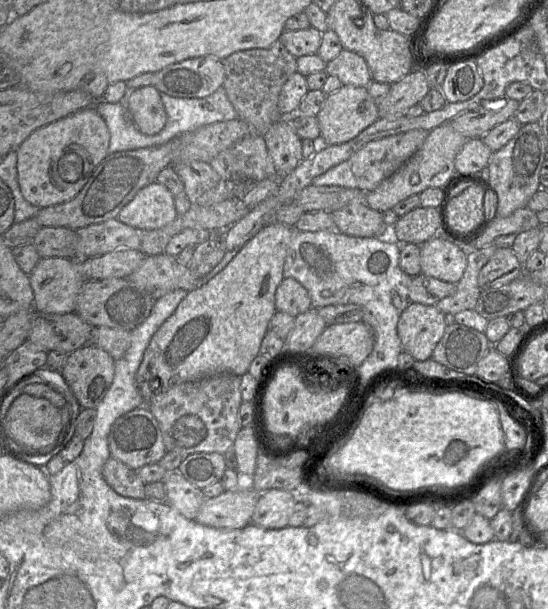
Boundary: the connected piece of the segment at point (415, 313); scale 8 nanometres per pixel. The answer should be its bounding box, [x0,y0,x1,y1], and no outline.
[397,303,448,360]

